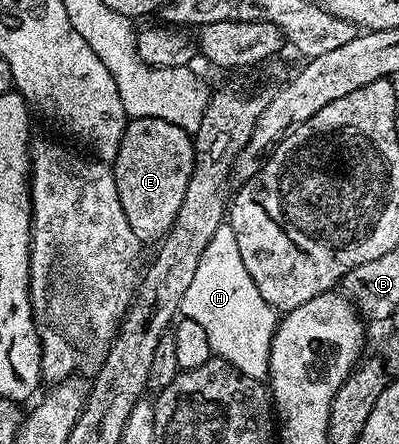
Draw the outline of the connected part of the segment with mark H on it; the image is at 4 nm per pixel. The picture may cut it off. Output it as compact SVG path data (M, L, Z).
M224 221L217 233L209 237L209 245L205 245L201 261L197 261L197 271L189 287L183 294L182 318L197 321L197 325L205 329L205 337L209 337L214 350L238 371L266 380L277 312L257 293L253 277L249 277L249 269L245 269L245 261L241 261L241 249L237 249L237 237L230 222Z

